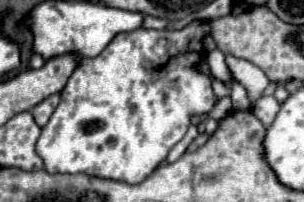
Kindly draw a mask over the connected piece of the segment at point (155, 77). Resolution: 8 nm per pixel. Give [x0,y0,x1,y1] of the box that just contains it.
[36,21,216,183]

